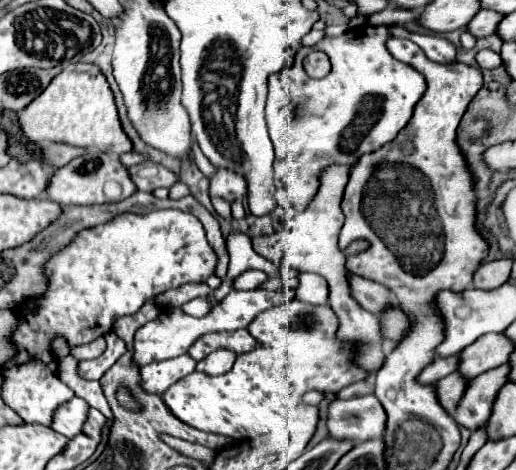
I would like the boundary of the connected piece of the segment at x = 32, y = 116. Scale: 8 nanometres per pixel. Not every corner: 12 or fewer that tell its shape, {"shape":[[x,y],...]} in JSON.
{"shape":[[94,64],[66,66],[18,112],[30,142],[132,150]]}

